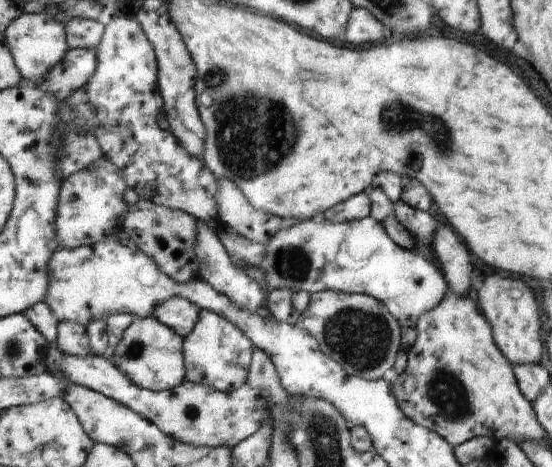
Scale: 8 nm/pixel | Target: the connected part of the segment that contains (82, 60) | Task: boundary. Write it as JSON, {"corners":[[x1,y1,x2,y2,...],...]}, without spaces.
{"corners":[[69,49,65,59,54,65,38,85,27,81,23,81,22,84,38,87,49,94,54,94,60,102,63,102,72,93,84,87,97,71,97,65,97,49]]}

